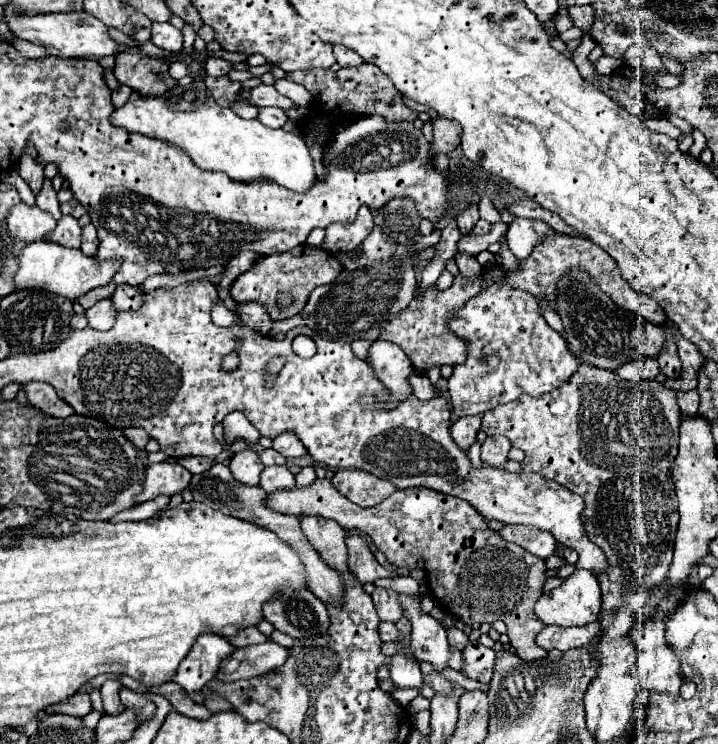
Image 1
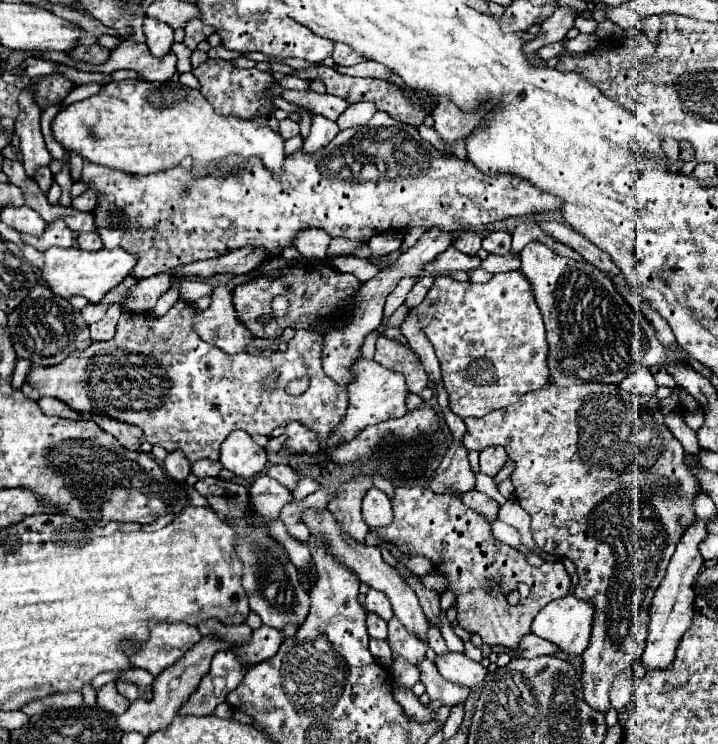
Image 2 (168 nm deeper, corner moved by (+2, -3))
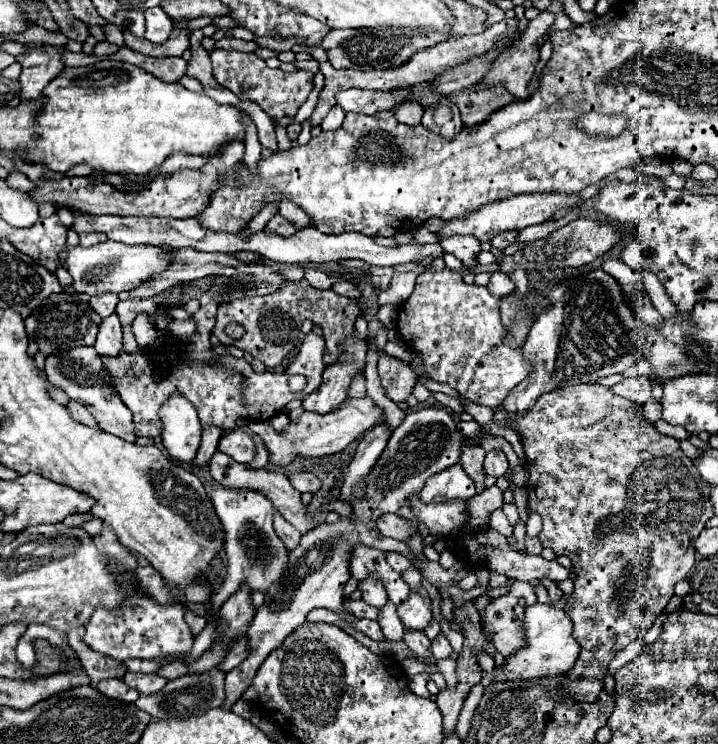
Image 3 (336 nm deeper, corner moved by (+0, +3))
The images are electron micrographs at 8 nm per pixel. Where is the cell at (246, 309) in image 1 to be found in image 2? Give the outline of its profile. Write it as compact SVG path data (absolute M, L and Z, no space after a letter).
M218 285L214 289L214 293L212 293L212 305L208 309L204 309L202 313L194 315L192 327L194 327L194 331L206 343L218 345L226 353L240 353L254 339L250 333L246 333L246 329L242 327L242 323L238 323L238 317L234 315L234 305L232 305L232 291L226 285Z

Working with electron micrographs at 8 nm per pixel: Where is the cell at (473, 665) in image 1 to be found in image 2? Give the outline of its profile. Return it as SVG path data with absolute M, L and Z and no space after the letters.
M464 653L436 655L436 667L442 677L466 687L476 687L486 677L486 669L480 663L468 659Z

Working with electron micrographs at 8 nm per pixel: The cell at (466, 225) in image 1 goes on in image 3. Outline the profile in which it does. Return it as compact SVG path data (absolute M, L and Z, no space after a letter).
M456 235L456 237L448 237L442 239L440 245L444 247L444 251L456 255L464 267L474 267L476 265L476 257L480 253L480 241L472 235Z

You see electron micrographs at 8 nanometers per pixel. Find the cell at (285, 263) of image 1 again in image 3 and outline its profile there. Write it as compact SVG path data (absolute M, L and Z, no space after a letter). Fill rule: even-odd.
M306 279L302 281L286 281L282 285L282 289L276 289L270 295L264 297L244 297L244 299L236 299L230 303L222 303L218 307L218 317L216 317L216 325L214 325L214 335L218 337L220 343L224 345L234 345L242 351L252 353L256 359L260 359L268 369L272 369L274 365L282 363L284 355L294 349L294 339L300 335L300 325L304 319L310 319L312 323L316 323L318 327L322 327L324 331L324 341L326 341L326 351L324 351L324 363L334 363L340 349L338 343L352 333L354 329L354 321L360 313L360 307L356 303L356 299L344 297L334 293L332 289L316 289L312 287ZM238 323L244 327L244 337L242 339L232 339L230 335L226 335L226 327Z

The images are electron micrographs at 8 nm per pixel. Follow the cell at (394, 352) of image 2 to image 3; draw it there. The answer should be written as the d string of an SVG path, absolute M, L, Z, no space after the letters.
M380 351L378 369L380 369L382 387L386 389L386 393L392 401L396 401L396 403L406 401L412 395L416 377L414 377L414 369L408 363Z

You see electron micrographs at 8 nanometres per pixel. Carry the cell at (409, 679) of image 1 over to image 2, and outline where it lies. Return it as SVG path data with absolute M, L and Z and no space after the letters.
M396 617L388 621L388 639L386 641L390 643L394 653L402 655L412 665L416 665L416 661L422 659L428 649L428 643L424 643L420 637L414 637L414 633L410 633Z

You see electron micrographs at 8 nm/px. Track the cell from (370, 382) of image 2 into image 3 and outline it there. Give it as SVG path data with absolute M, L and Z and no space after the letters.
M368 395L358 397L358 399L346 399L340 409L328 413L328 415L318 415L318 413L308 413L304 411L296 423L290 423L284 433L276 433L268 421L254 421L250 423L252 431L260 435L266 443L266 449L270 453L272 463L276 465L288 465L296 455L310 455L310 457L322 457L322 455L332 455L348 447L354 439L362 437L368 429L376 425L376 421L382 417L382 409L376 405L376 401Z

